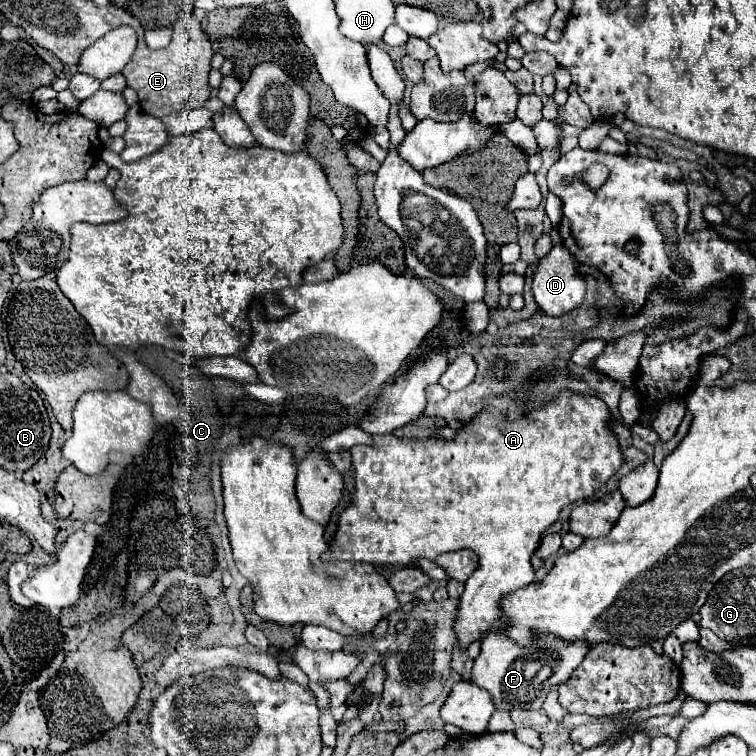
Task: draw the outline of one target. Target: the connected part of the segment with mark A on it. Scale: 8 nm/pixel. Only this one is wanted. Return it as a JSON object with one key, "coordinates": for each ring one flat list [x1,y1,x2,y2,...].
{"coordinates":[[523,391,487,397,485,413,471,423,463,423,463,431,453,441,443,437,407,441,395,435,373,435,375,445,357,445,349,451,355,467,355,493,351,505,341,511,339,529,325,561,365,561,375,567,409,565,419,557,433,561,441,553,473,549,479,557,479,567,465,582,455,619,455,637,463,649,483,639,503,617,499,605,505,595,535,581,535,569,529,559,541,533,557,521,559,511,581,497,595,495,623,463,617,437,607,427,609,409,599,397,561,391,551,403,527,417,517,411,511,411,507,419,499,417,499,405,521,405,523,397]]}

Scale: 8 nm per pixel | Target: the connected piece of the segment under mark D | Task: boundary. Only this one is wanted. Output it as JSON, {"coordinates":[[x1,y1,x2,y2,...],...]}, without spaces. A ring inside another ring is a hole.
{"coordinates":[[555,245,551,253,539,261,537,271,533,275,533,297,539,309,549,317,561,317,577,309,585,297,585,287,585,281,577,273,577,261,573,261,573,255,569,255,563,245]]}

